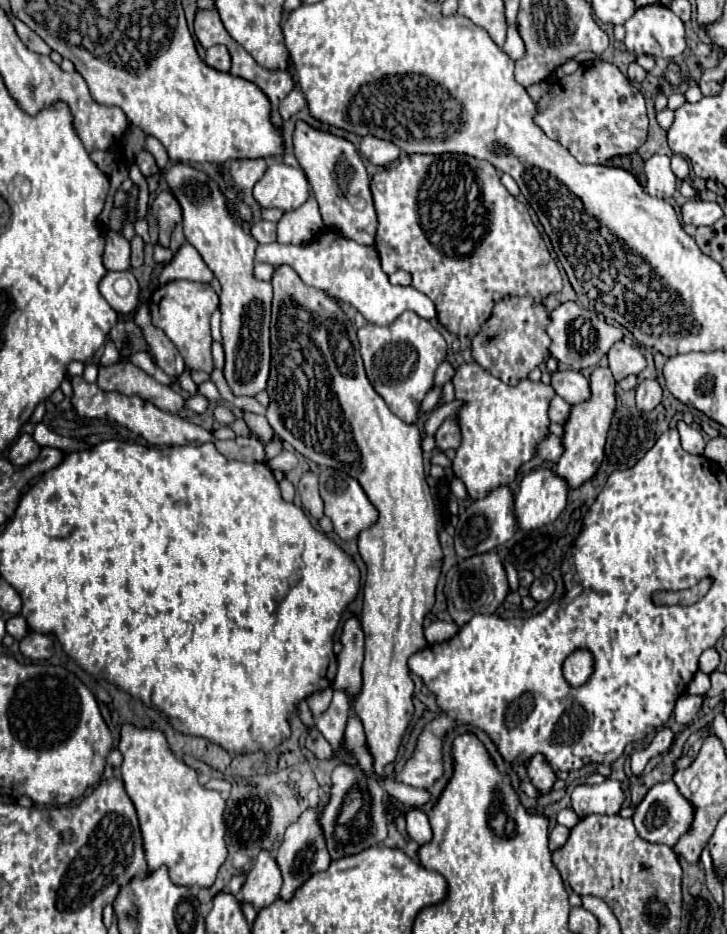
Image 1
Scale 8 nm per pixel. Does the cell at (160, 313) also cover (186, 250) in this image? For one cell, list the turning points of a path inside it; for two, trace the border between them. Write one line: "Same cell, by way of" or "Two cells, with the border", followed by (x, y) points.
Two cells, with the border (157, 286), (162, 287), (163, 285), (167, 285), (167, 283), (171, 283), (171, 281), (178, 280), (189, 280), (197, 283), (210, 284)

